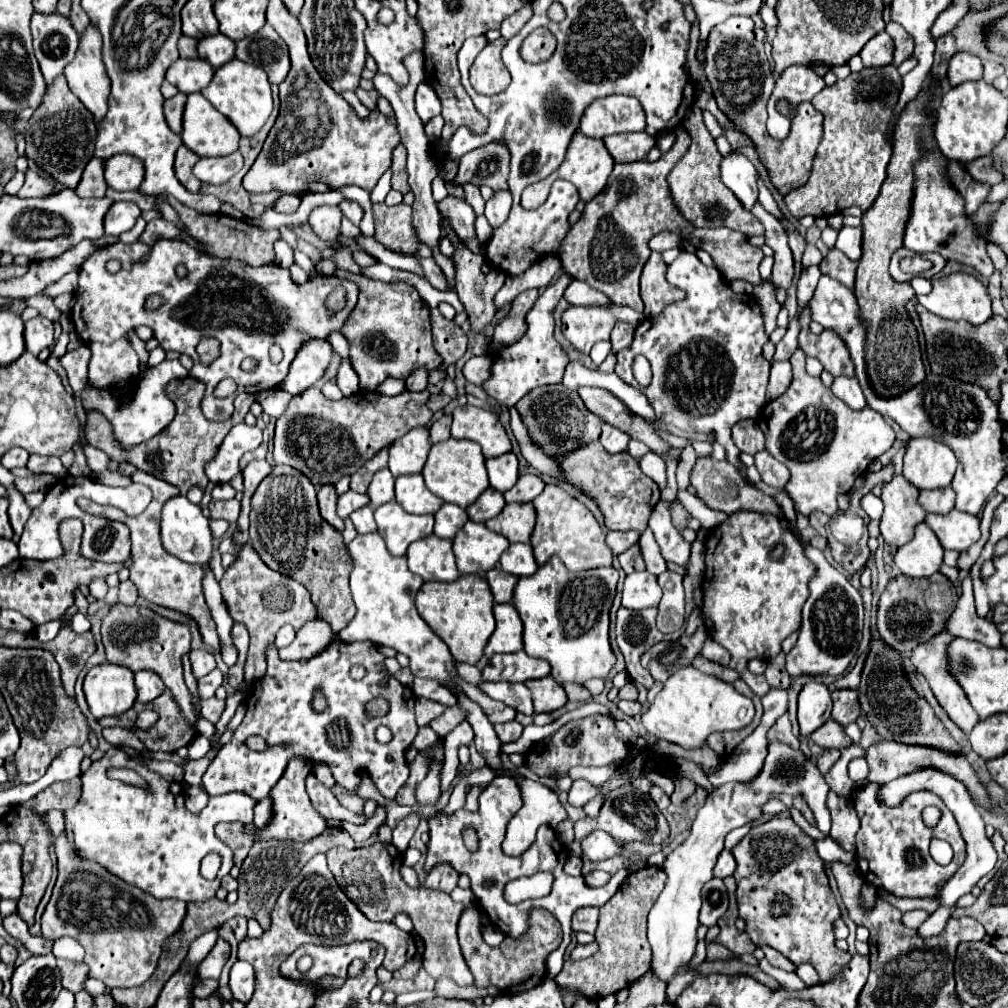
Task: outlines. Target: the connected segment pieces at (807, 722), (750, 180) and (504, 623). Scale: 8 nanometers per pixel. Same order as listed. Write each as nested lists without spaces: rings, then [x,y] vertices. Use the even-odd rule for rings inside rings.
[[[809,681],[799,693],[799,711],[797,721],[801,735],[811,735],[831,717],[831,695],[823,683]]]
[[[731,151],[721,159],[721,181],[735,193],[745,209],[757,201],[757,169],[739,151]]]
[[[495,605],[493,607],[497,627],[493,635],[489,637],[489,643],[485,647],[485,657],[491,659],[497,653],[517,653],[523,649],[523,625],[519,619],[517,609],[507,605]]]

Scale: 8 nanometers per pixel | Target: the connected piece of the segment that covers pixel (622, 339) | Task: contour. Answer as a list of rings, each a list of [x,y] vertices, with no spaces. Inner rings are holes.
[[[615,323],[615,331],[611,333],[611,345],[615,351],[621,351],[625,347],[631,345],[631,337],[633,337],[635,327],[631,323]]]

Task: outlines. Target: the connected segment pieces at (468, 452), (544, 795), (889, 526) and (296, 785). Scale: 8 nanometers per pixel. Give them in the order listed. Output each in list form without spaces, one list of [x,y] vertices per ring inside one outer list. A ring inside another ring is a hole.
[[[447,439],[443,443],[433,445],[421,475],[425,477],[425,485],[433,495],[441,497],[447,503],[459,505],[463,509],[469,507],[489,487],[489,479],[485,471],[485,457],[481,453],[481,447],[471,441]]]
[[[517,781],[523,791],[523,807],[507,825],[507,837],[503,841],[503,851],[507,855],[523,853],[533,841],[541,825],[557,827],[557,823],[567,819],[563,805],[555,791],[539,781]]]
[[[901,475],[883,485],[881,499],[885,511],[881,517],[881,537],[891,547],[903,547],[915,535],[915,527],[923,523],[927,511],[917,503],[919,489]]]
[[[293,757],[283,773],[283,777],[279,779],[279,783],[271,789],[271,795],[269,799],[273,801],[273,807],[271,807],[271,819],[265,827],[257,829],[253,823],[245,825],[245,833],[251,833],[257,837],[257,841],[267,841],[267,839],[281,839],[281,841],[311,841],[315,837],[319,837],[325,829],[327,829],[327,821],[325,817],[313,809],[313,803],[307,795],[307,789],[305,789],[305,779],[311,771],[311,761],[303,761],[299,757]]]

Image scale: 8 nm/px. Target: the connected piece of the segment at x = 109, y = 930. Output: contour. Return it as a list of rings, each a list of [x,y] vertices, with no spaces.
[[[61,835],[55,841],[59,877],[53,897],[41,917],[41,931],[47,939],[63,935],[77,939],[85,947],[89,977],[101,979],[107,987],[137,987],[145,983],[159,961],[167,937],[175,935],[187,915],[187,903],[179,899],[155,899],[141,889],[119,881],[101,865],[81,859]]]

